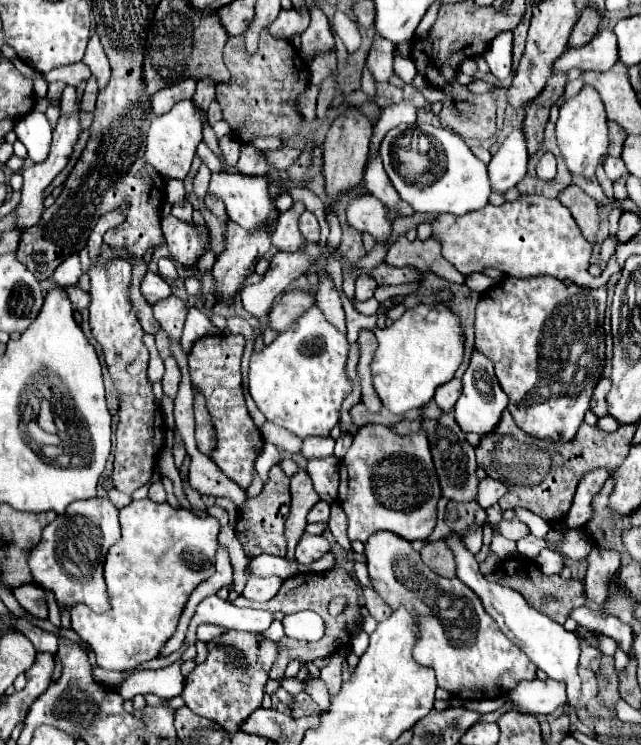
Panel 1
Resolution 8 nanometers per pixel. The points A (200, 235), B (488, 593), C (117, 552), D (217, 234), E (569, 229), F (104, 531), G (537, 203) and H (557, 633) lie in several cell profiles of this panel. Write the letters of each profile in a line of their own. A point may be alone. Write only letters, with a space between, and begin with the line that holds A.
A
B H
C
D
E G
F

